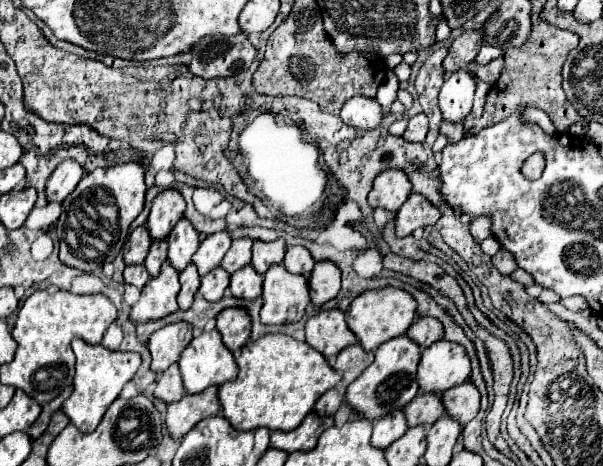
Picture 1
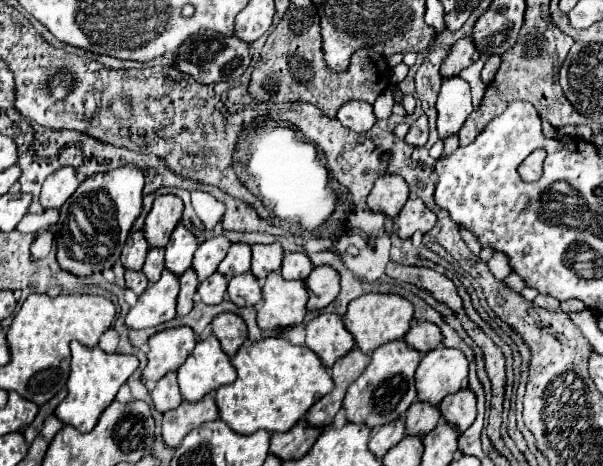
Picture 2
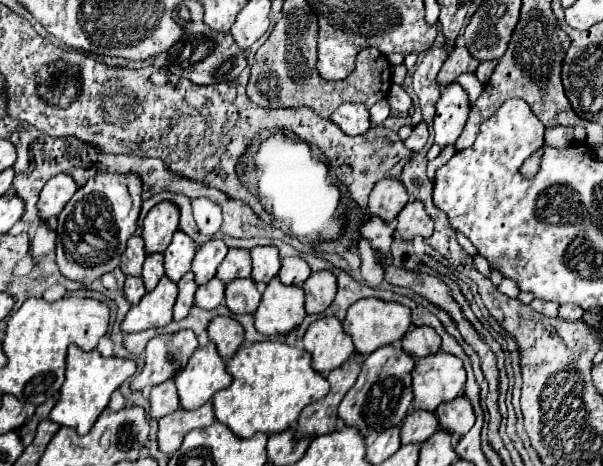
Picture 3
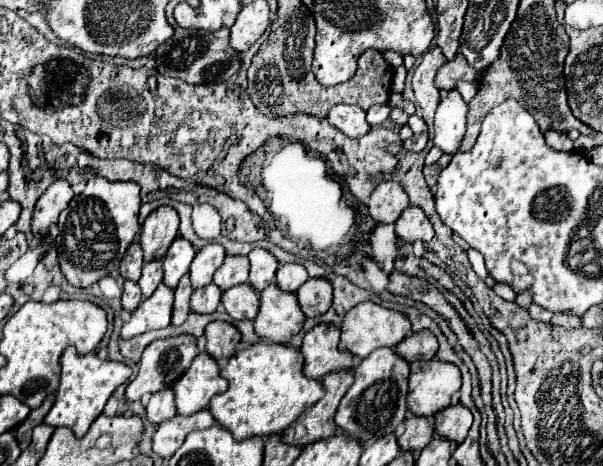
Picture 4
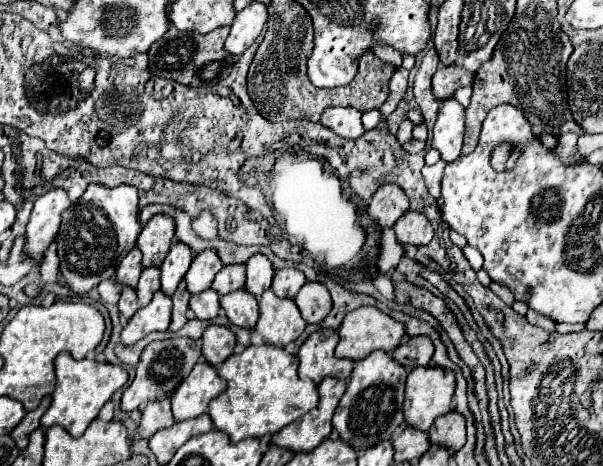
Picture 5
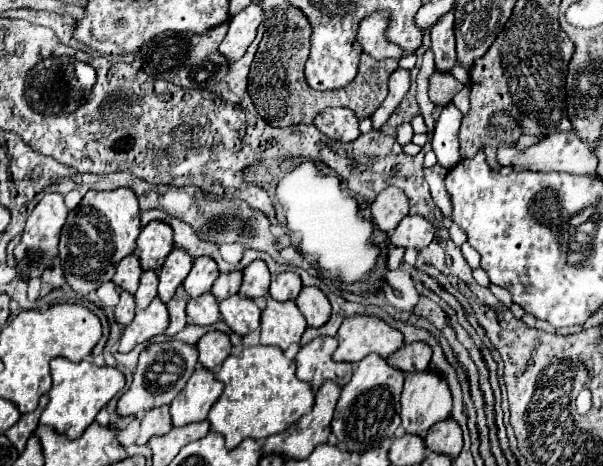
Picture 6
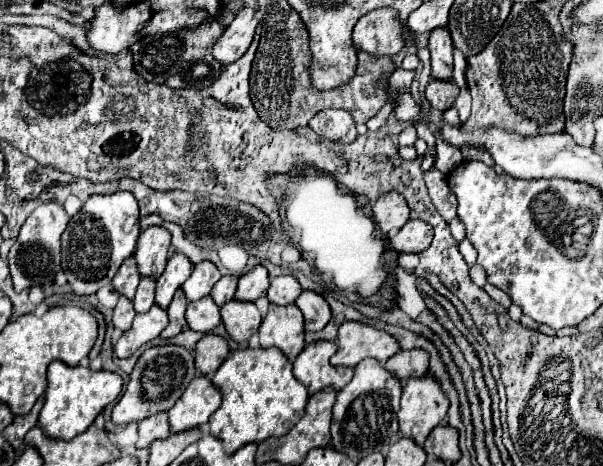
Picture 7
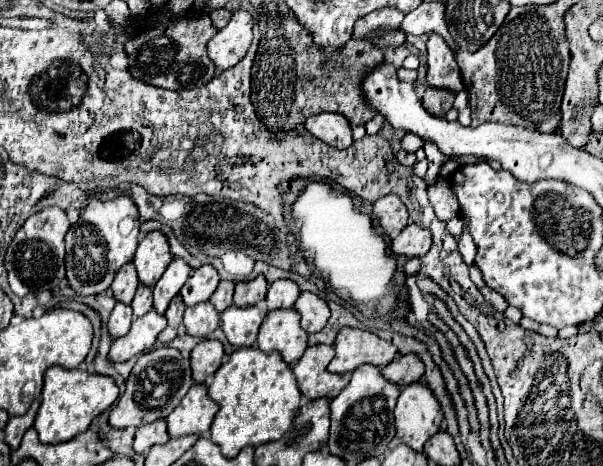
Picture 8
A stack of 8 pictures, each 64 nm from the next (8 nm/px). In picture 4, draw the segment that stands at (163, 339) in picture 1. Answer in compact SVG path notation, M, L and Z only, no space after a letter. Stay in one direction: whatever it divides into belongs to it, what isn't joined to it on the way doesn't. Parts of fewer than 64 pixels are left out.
M180 334L174 338L150 342L142 354L138 376L126 388L126 400L134 402L134 400L140 400L144 394L152 394L152 392L158 392L160 388L172 386L172 382L178 380L188 370L192 358L196 354L198 354L198 346L196 346L196 338L192 334Z

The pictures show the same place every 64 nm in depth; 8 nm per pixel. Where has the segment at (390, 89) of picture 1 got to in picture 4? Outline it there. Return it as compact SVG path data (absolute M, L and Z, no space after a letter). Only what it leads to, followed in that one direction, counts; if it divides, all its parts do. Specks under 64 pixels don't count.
M376 104L376 106L372 106L372 108L366 112L366 122L368 122L370 126L378 126L378 124L382 124L388 116L390 116L388 104Z

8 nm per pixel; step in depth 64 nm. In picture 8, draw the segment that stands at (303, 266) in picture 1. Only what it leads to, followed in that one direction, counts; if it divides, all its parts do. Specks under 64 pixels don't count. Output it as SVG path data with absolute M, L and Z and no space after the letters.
M276 280L268 288L266 304L268 310L278 310L278 308L292 308L296 298L300 296L300 288L292 280Z

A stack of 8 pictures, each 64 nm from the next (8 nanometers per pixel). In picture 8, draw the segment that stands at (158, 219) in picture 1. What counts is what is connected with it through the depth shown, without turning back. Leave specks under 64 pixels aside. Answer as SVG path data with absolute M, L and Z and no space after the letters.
M152 230L150 234L146 234L146 238L140 240L138 250L134 254L134 266L138 270L140 282L154 286L164 274L170 260L172 254L166 236L160 230Z

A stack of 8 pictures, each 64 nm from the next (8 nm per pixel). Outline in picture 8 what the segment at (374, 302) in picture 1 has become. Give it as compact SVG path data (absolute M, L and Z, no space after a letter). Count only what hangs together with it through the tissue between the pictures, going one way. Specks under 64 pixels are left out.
M344 326L338 332L334 348L336 348L336 356L328 368L330 372L338 372L338 374L352 372L364 362L382 368L384 364L392 362L394 356L398 354L398 348L392 342L376 336L374 332L358 330L350 326Z

